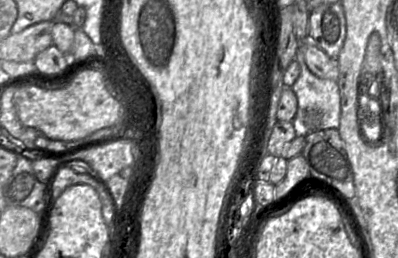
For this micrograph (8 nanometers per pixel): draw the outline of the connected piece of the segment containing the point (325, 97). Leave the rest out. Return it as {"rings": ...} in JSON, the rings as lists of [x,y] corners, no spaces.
{"rings":[[[301,43],[295,61],[300,66],[300,75],[291,89],[298,101],[296,122],[299,128],[306,126],[306,112],[315,111],[320,114],[318,130],[338,129],[340,123],[340,91],[336,81],[321,79],[307,67]]]}

